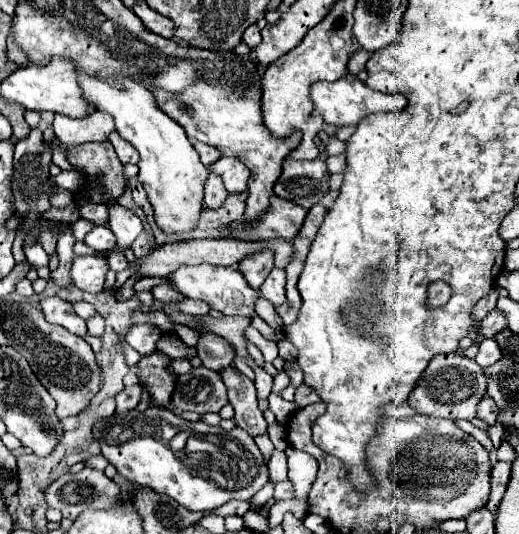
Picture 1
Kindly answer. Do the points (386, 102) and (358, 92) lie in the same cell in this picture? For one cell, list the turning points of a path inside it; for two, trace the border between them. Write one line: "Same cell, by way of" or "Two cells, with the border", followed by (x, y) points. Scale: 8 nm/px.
Same cell, by way of (370, 98)

